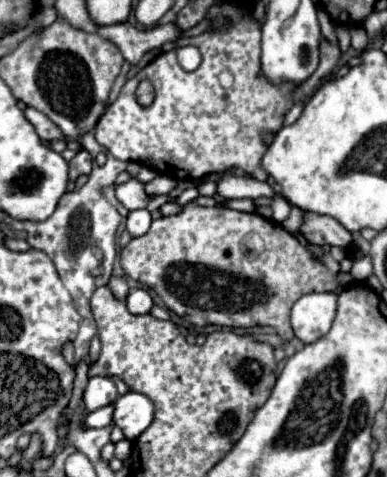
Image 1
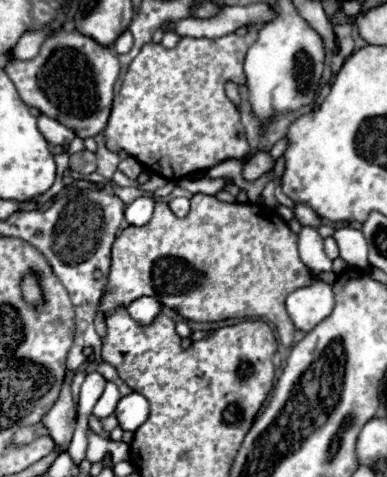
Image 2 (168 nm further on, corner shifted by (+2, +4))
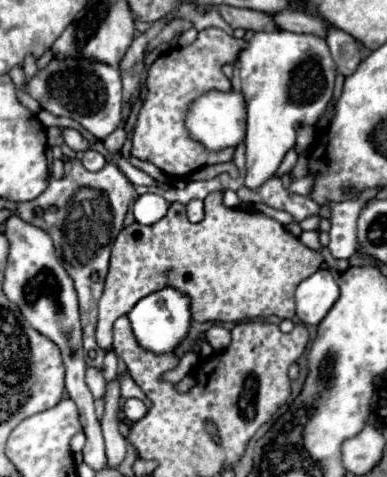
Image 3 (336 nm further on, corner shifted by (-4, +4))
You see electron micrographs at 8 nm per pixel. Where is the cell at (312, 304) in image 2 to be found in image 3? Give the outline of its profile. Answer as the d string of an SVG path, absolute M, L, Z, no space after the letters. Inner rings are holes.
M320 268L296 288L296 316L306 326L318 326L338 296L338 284L330 270Z

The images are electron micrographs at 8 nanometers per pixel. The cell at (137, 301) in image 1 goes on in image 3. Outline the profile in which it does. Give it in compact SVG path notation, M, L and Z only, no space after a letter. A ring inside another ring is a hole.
M164 288L164 290L144 296L128 314L134 336L140 342L140 346L156 354L172 352L180 344L180 340L188 336L188 328L190 328L190 308L188 306L190 306L190 300L174 288Z

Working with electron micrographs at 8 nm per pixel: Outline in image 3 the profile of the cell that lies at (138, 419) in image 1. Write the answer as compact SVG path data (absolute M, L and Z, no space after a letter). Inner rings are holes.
M136 398L126 400L126 404L124 404L122 410L124 410L124 414L126 414L126 418L128 418L130 422L142 420L142 418L146 416L146 412L148 412L148 408L144 406L144 402L142 402L142 400L136 400Z

